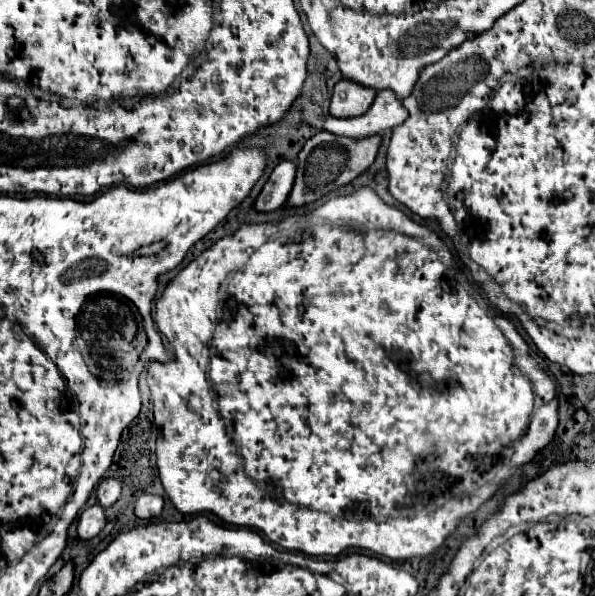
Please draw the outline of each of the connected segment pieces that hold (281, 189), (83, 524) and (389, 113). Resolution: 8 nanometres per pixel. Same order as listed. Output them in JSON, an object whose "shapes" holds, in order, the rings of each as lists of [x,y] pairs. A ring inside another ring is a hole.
{"shapes":[[[[285,160],[279,166],[275,166],[267,184],[259,192],[259,196],[253,204],[253,210],[255,212],[273,212],[273,210],[281,208],[287,200],[287,194],[291,192],[293,178],[295,178],[295,164],[293,162]]],[[[97,504],[97,506],[91,506],[87,510],[81,512],[79,516],[79,522],[77,522],[77,538],[79,540],[91,540],[93,536],[97,536],[105,526],[105,512],[103,508]]],[[[379,92],[373,106],[363,114],[363,118],[327,118],[323,122],[323,130],[335,136],[347,136],[353,140],[369,138],[375,134],[383,134],[395,126],[401,126],[407,118],[407,110],[403,110],[401,100],[391,92]]]]}

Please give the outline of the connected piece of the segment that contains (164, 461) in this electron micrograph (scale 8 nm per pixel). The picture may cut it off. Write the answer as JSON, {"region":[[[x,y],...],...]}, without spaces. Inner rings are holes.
{"region":[[[361,188],[361,190],[357,190],[357,192],[353,192],[353,194],[349,194],[349,196],[335,196],[335,198],[331,198],[331,200],[327,200],[325,204],[321,207],[317,207],[309,216],[303,216],[303,222],[299,220],[302,216],[299,215],[291,215],[289,217],[284,217],[280,221],[263,223],[263,224],[243,224],[233,236],[227,236],[227,238],[223,238],[223,240],[219,240],[219,242],[215,242],[209,250],[205,250],[199,258],[195,258],[189,266],[185,266],[171,282],[169,282],[169,286],[165,288],[165,292],[163,292],[163,296],[157,300],[157,311],[155,305],[155,315],[154,321],[157,327],[157,330],[161,332],[161,335],[165,337],[167,340],[167,344],[169,344],[169,352],[173,352],[173,360],[169,360],[169,362],[151,362],[149,364],[149,388],[151,388],[151,398],[153,398],[153,412],[155,412],[155,424],[157,424],[157,428],[159,428],[159,436],[157,436],[157,450],[155,450],[155,454],[157,454],[157,468],[159,468],[159,478],[161,478],[161,484],[163,484],[163,488],[165,488],[165,492],[167,492],[167,496],[169,496],[169,500],[173,502],[173,506],[181,512],[181,514],[215,514],[217,518],[221,518],[225,524],[233,524],[233,526],[247,526],[247,528],[253,528],[253,530],[263,530],[263,534],[273,542],[273,544],[279,544],[281,548],[285,548],[285,550],[295,550],[295,552],[303,552],[303,554],[309,554],[309,556],[339,556],[341,552],[345,552],[345,550],[351,550],[351,548],[361,548],[361,550],[371,550],[371,552],[375,552],[375,554],[381,554],[381,556],[387,556],[387,558],[391,558],[391,560],[407,560],[407,558],[413,558],[413,556],[429,556],[429,554],[433,554],[443,542],[445,542],[445,538],[449,536],[449,534],[453,534],[453,530],[457,528],[457,524],[459,524],[459,520],[463,518],[463,516],[467,516],[467,514],[471,514],[471,512],[475,512],[485,500],[489,500],[493,494],[495,494],[501,486],[503,481],[507,481],[513,472],[518,469],[521,464],[525,464],[525,462],[529,462],[541,448],[545,448],[549,442],[551,442],[551,438],[553,438],[553,434],[555,434],[555,428],[557,428],[557,402],[553,402],[553,404],[549,404],[549,406],[537,406],[535,408],[535,404],[537,404],[537,394],[535,394],[535,390],[531,388],[531,382],[519,372],[519,368],[517,368],[517,362],[515,362],[515,356],[523,356],[523,354],[532,354],[529,352],[529,346],[527,346],[527,342],[521,338],[521,334],[517,332],[517,328],[513,326],[513,322],[509,320],[509,318],[505,318],[505,316],[499,316],[499,314],[495,314],[493,318],[463,290],[463,286],[459,286],[457,282],[453,282],[453,280],[449,280],[449,278],[445,278],[445,266],[447,266],[447,270],[449,270],[449,274],[461,274],[459,270],[457,270],[457,266],[455,266],[455,262],[453,262],[453,256],[449,254],[449,250],[447,250],[447,246],[437,238],[437,234],[433,232],[433,230],[429,230],[429,228],[425,228],[425,226],[419,226],[419,224],[415,224],[411,218],[407,218],[401,210],[397,210],[397,208],[393,208],[393,206],[389,206],[389,204],[385,204],[385,202],[381,202],[381,198],[371,190],[371,188]],[[335,220],[353,220],[353,222],[357,222],[357,224],[371,224],[373,228],[379,228],[379,230],[363,230],[363,228],[359,228],[359,226],[355,226],[355,224],[331,224],[331,222],[335,222]],[[289,342],[294,343],[292,344],[295,346],[295,350],[299,352],[291,352],[294,353],[292,355],[297,356],[299,360],[291,360],[291,363],[287,363],[287,344]],[[245,470],[247,470],[247,474],[255,480],[255,482],[259,482],[261,486],[265,486],[267,490],[271,490],[271,494],[283,494],[285,500],[279,500],[271,498],[269,494],[267,494],[267,490],[265,488],[261,488],[259,484],[255,484],[247,474],[245,474]]]}

